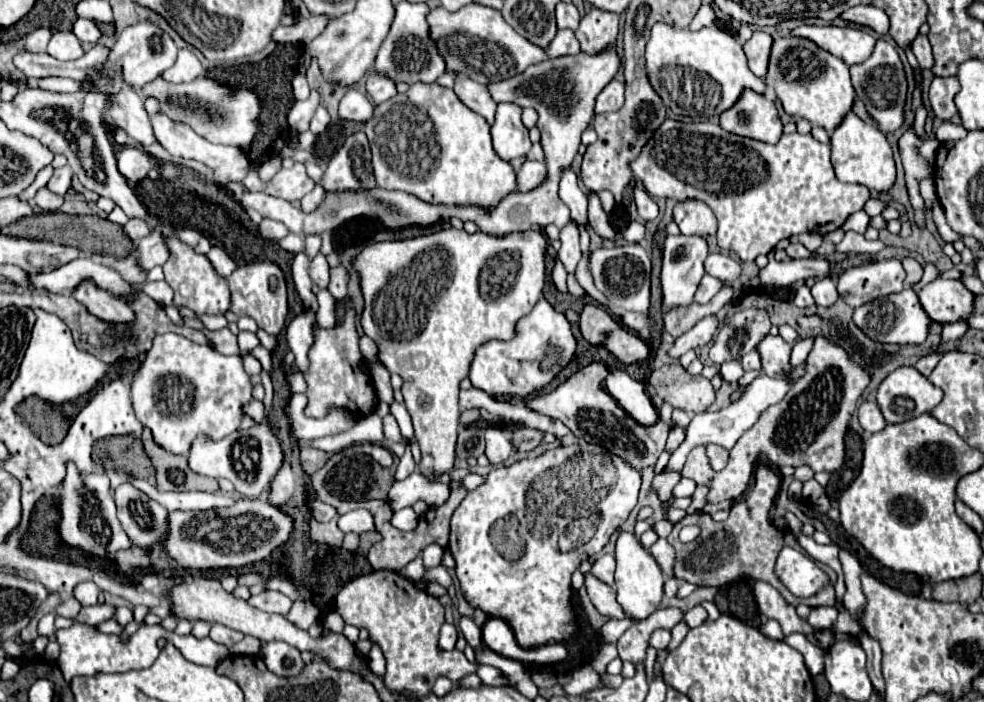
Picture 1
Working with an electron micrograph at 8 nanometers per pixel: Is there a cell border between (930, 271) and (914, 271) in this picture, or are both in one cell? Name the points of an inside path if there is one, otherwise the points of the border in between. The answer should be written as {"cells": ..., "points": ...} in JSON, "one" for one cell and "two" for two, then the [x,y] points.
{"cells":"two","points":[[911,287],[912,285],[915,285],[916,283],[919,283],[922,280],[923,266]]}

